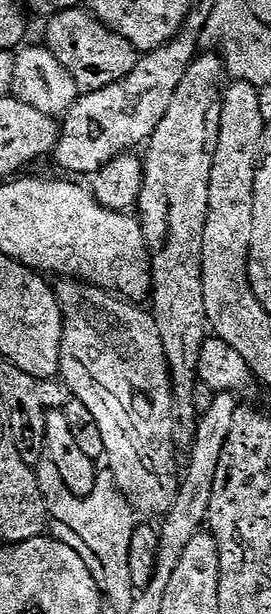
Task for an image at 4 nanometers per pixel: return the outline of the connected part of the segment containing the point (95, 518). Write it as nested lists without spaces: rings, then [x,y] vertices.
[[[51,463],[35,465],[36,481],[40,483],[45,501],[60,500],[51,505],[50,516],[60,524],[65,524],[86,547],[92,551],[91,559],[100,563],[102,592],[105,597],[116,598],[134,590],[130,576],[130,546],[132,534],[138,525],[138,516],[128,500],[120,493],[120,487],[111,478],[97,479],[94,490],[88,496],[74,496],[69,493],[62,478],[54,474]]]

